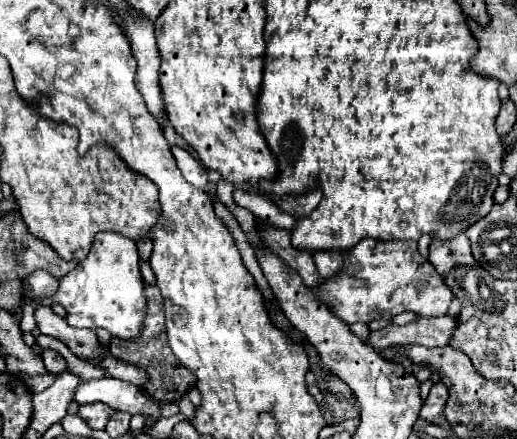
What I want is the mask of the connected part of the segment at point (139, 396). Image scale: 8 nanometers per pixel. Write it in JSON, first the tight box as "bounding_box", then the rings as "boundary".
{"bounding_box":[73,378,159,418],"boundary":[[[99,378],[83,382],[81,388],[77,388],[73,400],[77,404],[103,402],[115,410],[129,410],[131,414],[149,414],[153,418],[159,418],[159,404],[145,398],[139,386],[131,386],[117,378]]]}

